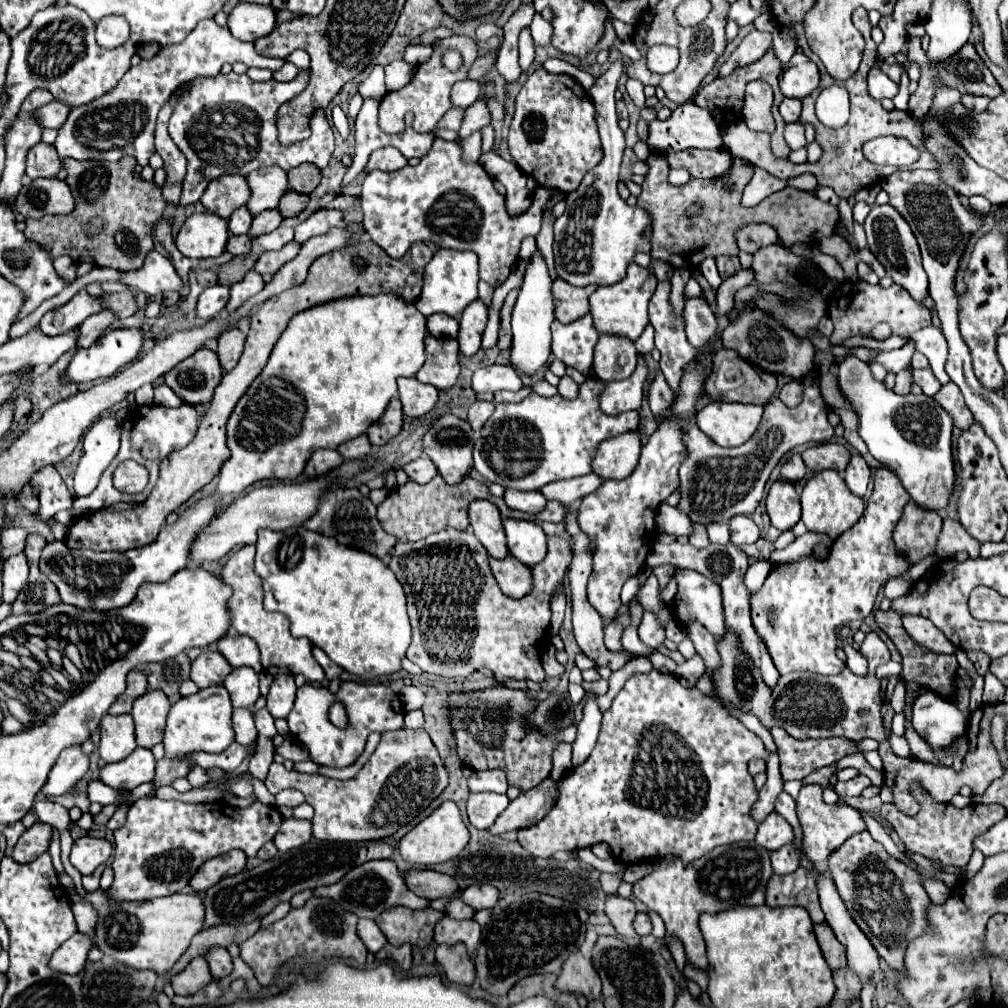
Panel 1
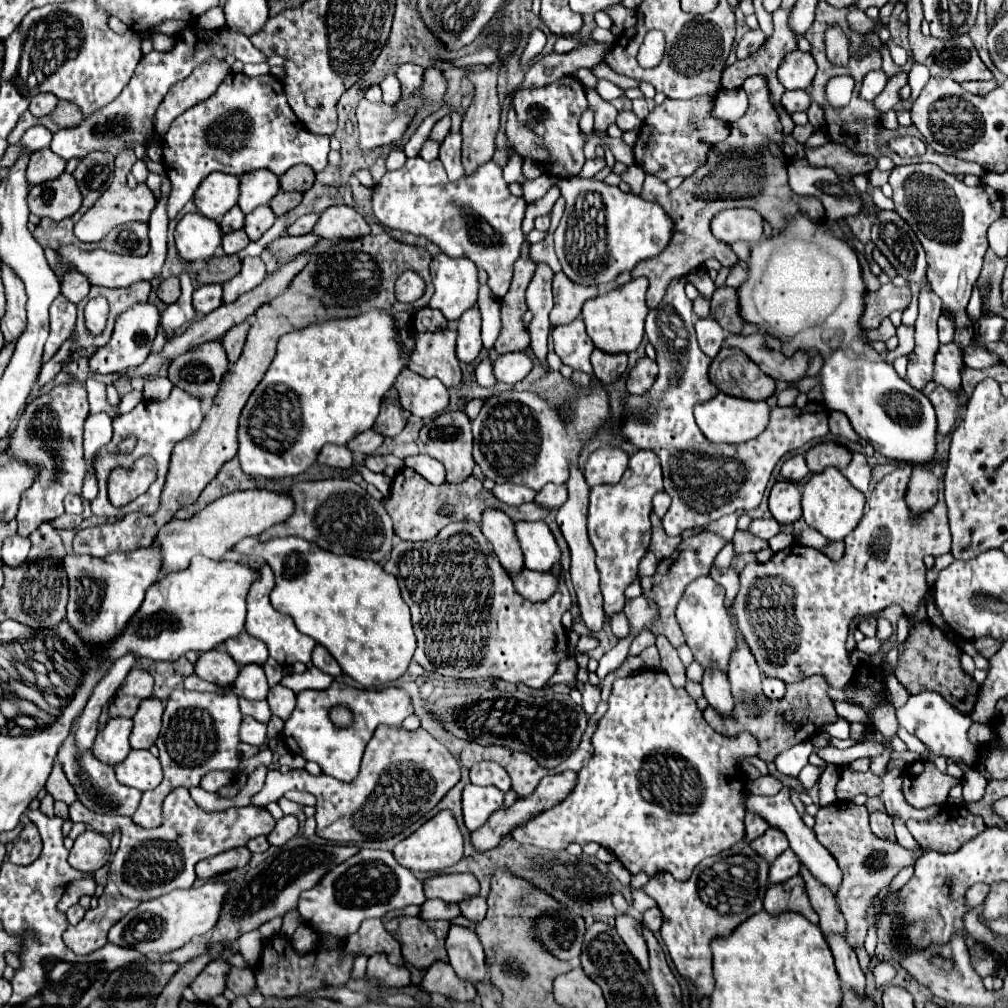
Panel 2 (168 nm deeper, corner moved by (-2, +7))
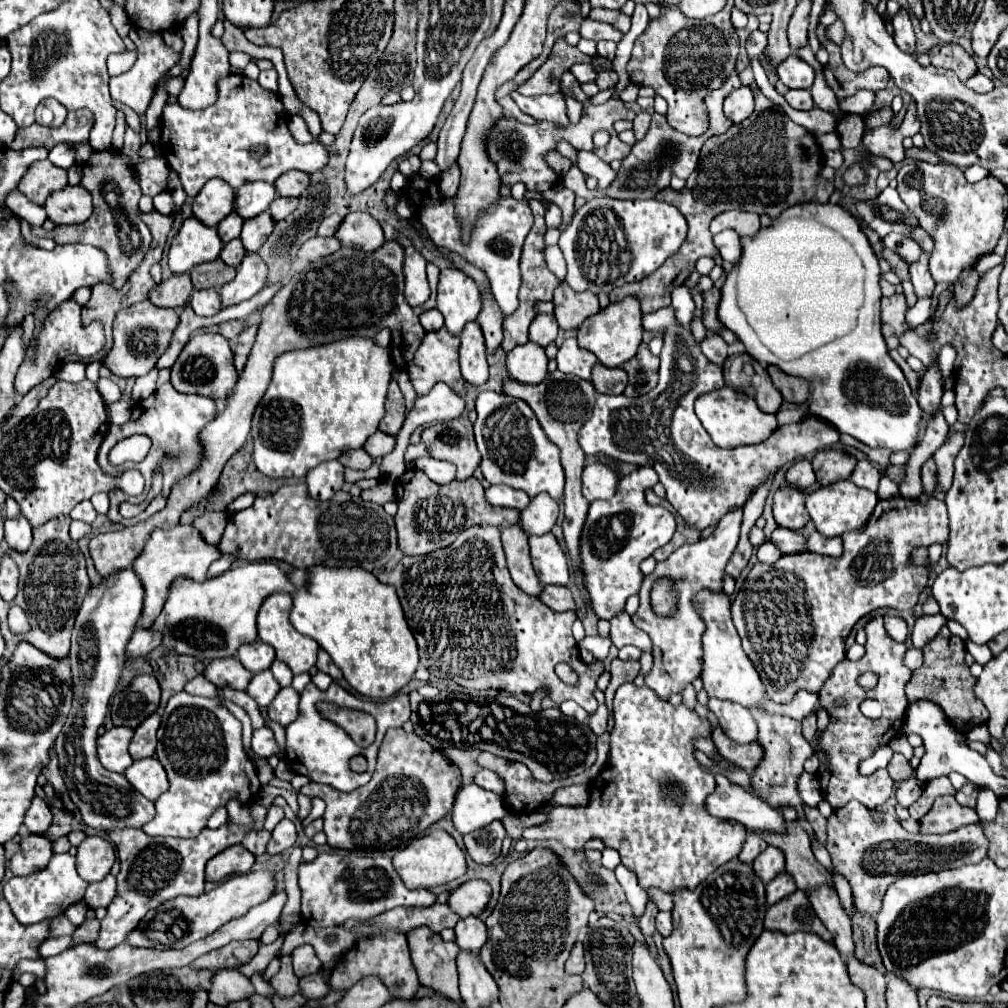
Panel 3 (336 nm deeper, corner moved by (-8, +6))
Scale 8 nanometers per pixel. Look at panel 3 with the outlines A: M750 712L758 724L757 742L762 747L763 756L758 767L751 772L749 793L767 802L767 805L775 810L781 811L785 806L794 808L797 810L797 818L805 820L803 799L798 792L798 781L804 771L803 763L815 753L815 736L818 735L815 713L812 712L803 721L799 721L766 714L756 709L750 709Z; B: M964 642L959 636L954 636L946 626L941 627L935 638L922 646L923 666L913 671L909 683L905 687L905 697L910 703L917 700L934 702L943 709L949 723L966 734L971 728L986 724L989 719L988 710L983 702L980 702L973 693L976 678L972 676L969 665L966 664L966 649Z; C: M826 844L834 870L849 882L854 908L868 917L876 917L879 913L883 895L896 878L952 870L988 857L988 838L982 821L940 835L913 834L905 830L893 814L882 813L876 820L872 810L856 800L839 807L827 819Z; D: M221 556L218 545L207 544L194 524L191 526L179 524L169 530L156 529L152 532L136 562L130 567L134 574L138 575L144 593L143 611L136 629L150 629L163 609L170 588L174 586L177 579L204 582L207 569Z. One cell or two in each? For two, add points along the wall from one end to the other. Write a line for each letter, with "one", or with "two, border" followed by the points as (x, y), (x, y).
A: two, border (802, 721), (801, 735), (814, 750)
B: one
C: one
D: one

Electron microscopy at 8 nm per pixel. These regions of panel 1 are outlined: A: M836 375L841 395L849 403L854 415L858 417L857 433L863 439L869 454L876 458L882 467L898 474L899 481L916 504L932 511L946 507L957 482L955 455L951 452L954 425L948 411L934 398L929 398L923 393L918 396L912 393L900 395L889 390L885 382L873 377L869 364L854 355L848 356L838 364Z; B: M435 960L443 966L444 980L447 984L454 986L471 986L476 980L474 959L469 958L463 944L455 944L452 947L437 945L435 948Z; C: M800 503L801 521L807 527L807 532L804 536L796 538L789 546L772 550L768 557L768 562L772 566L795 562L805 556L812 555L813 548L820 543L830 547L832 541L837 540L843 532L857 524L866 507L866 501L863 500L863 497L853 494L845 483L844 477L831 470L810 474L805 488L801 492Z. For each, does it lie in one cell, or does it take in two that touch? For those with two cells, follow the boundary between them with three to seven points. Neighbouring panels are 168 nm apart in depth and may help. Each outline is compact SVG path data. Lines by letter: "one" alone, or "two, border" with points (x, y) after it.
A: one
B: one
C: two, border (807, 531), (825, 534), (832, 540)

